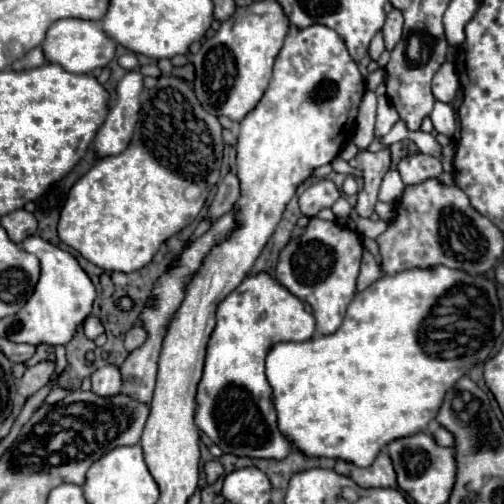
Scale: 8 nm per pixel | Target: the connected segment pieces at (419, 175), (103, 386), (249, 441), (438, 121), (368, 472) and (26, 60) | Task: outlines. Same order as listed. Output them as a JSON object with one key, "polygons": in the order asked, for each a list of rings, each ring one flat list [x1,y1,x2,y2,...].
{"polygons":[[[410,154,406,158,402,158,396,166,396,170,402,176,402,182,406,186,416,186,424,180,424,162,418,154]],[[106,364,92,374,92,392,98,396,116,396,122,388,120,368]],[[266,272,246,276,242,284,220,302,216,312,216,328,206,350,204,374,198,384,198,410,194,422,216,446,222,448,222,452,250,458,286,458,292,446,276,428,276,412,272,406,272,390,264,374,264,358,276,342,302,342,312,338,312,334,314,316,304,310,300,298,290,294,288,288,284,288,276,278,268,276]],[[438,100,434,104,434,110,432,110,430,118,432,118,434,130,438,134,446,134,446,136,454,134,454,130,456,130,456,112,454,112,454,108,450,104]],[[382,450,378,454,378,458,374,460,372,466,368,468,358,468,354,464,342,462,338,460,334,470,342,476,348,476,350,480,354,480,360,488,382,488,382,486,396,486,394,480,394,468,390,464,390,456,386,456,386,450]],[[38,46,38,48,34,48,34,50,30,50,24,58,20,58,20,60,16,60,14,64,12,64,12,70,16,70,16,72,22,72,22,70,32,70,32,68,38,68,38,66,42,66,46,62,46,58,44,58,44,54,42,54,42,48]]]}

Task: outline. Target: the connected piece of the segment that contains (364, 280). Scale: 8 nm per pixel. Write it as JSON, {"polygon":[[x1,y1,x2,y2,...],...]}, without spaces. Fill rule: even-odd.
{"polygon":[[364,250,362,268,360,268,360,276,358,276,358,290,366,290,370,284,374,284,380,278,382,278,382,272,378,268,378,262,374,260,374,256,368,250]]}

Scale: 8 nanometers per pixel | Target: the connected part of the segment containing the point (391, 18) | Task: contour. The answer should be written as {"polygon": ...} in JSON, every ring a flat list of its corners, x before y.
{"polygon":[[394,8,388,14,388,18,384,22,384,28,382,28,386,50,392,50,398,44,398,40,402,38,402,24,404,24,404,16,402,16,402,12,398,8]]}

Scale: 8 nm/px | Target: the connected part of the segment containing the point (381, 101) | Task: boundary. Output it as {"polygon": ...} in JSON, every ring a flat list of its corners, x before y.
{"polygon":[[386,96,378,98,378,124,376,124,376,136,384,136,390,132,390,128,398,122,398,112,390,104]]}

